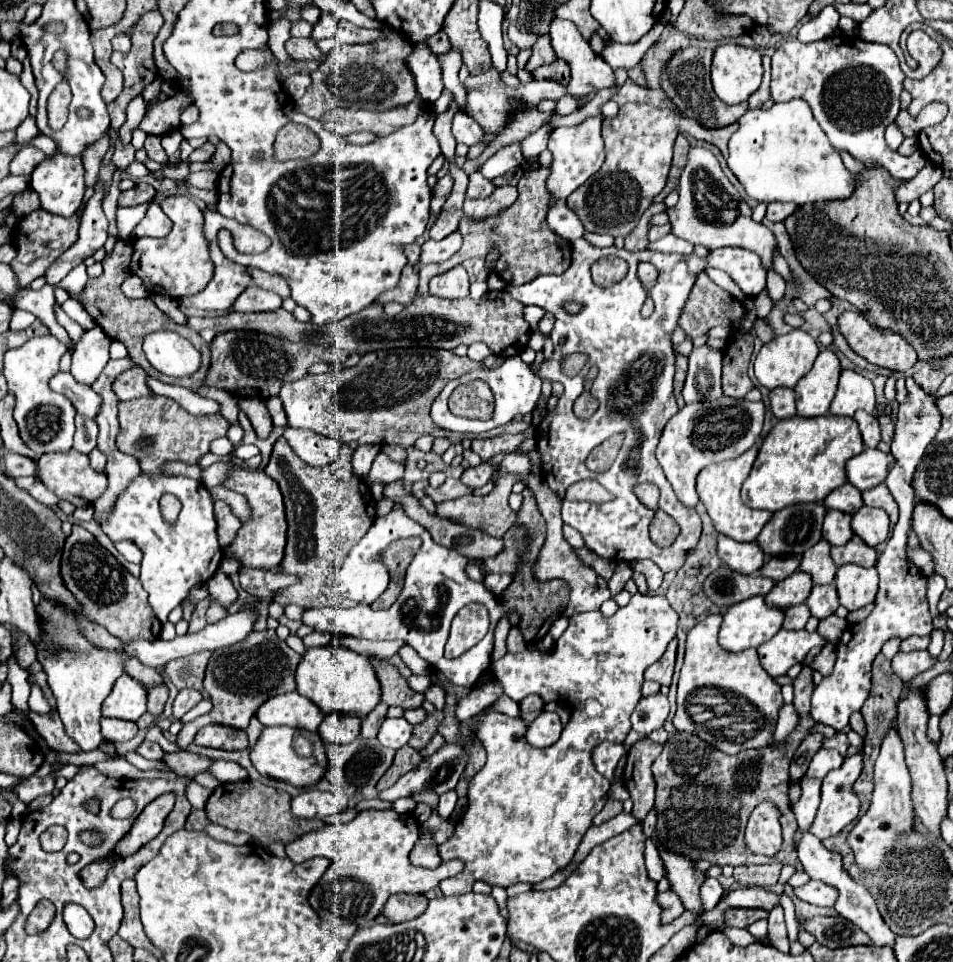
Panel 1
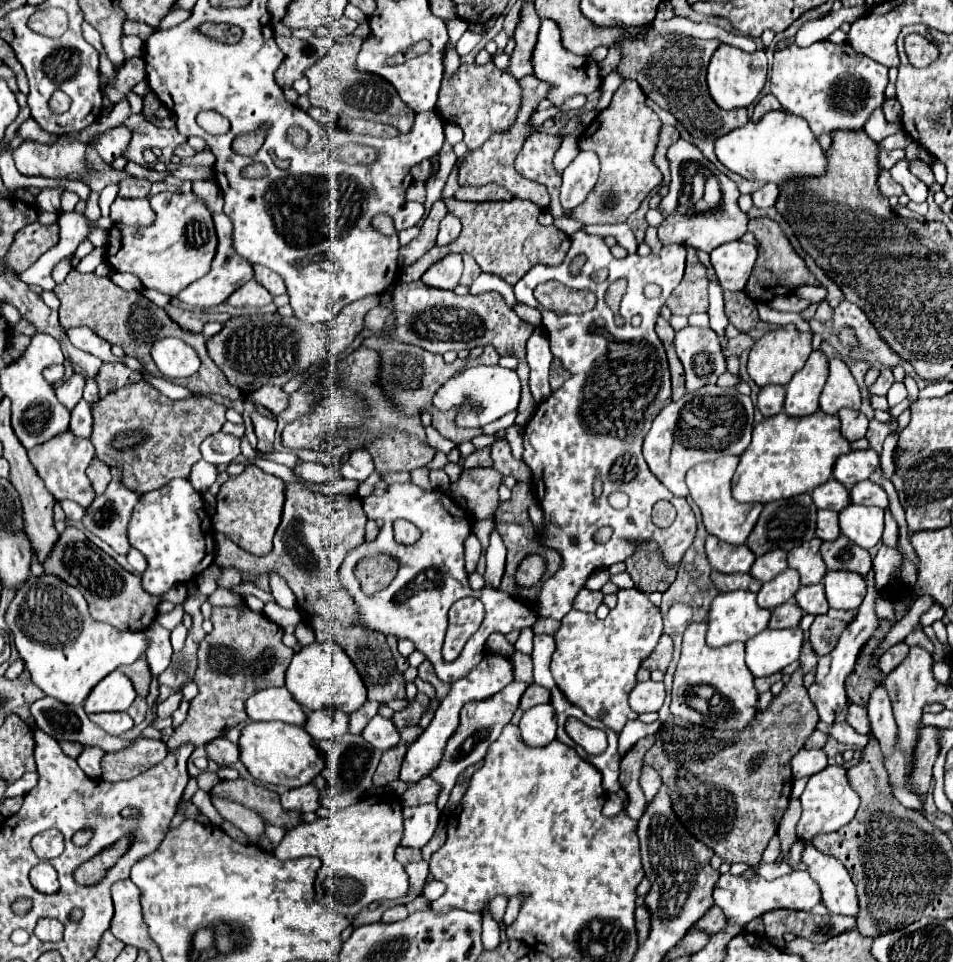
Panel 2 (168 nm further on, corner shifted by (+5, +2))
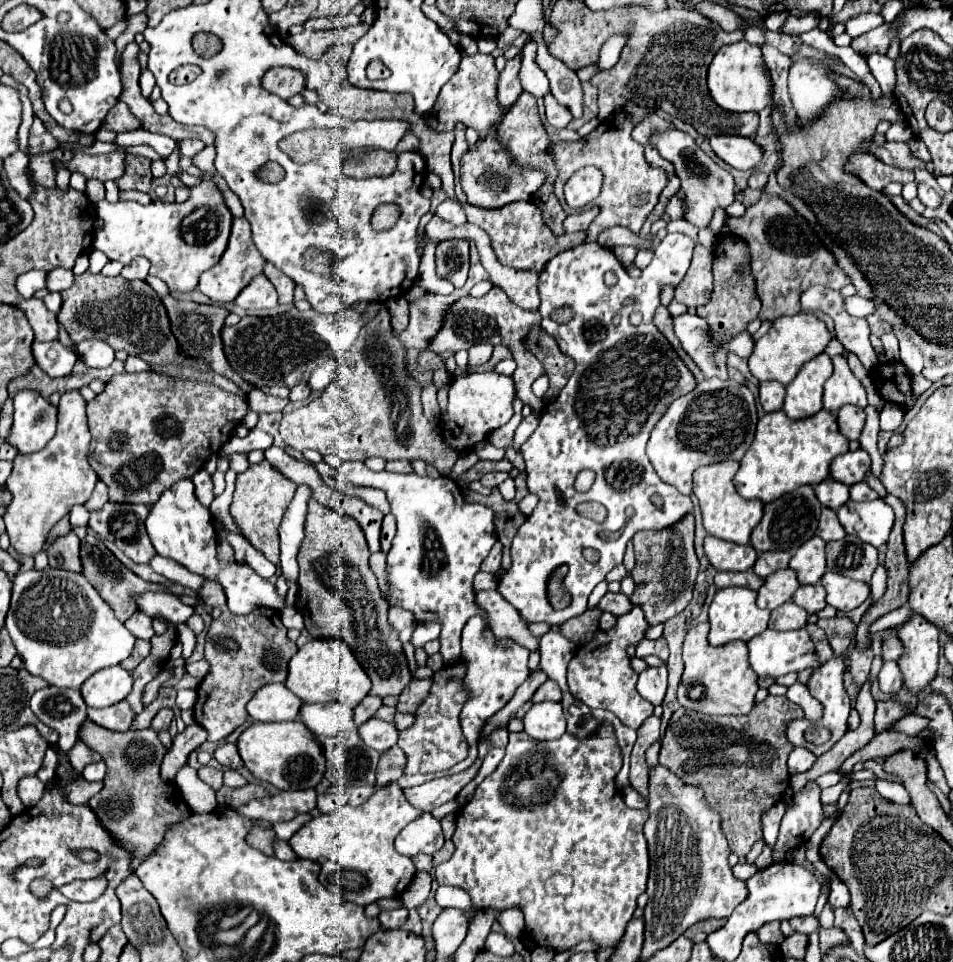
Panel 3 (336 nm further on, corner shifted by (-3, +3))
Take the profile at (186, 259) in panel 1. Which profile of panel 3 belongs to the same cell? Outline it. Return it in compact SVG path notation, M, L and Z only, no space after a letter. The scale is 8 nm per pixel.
M205 146L199 154L193 156L193 164L203 172L203 176L201 182L191 188L191 196L183 204L151 202L141 206L137 202L97 202L95 212L97 218L105 222L105 226L103 230L95 232L93 246L101 250L109 260L119 260L123 264L129 264L137 256L145 256L151 260L151 274L161 278L171 292L195 290L199 274L213 268L221 260L233 222L233 214L229 212L221 190L213 182L213 160L213 146Z

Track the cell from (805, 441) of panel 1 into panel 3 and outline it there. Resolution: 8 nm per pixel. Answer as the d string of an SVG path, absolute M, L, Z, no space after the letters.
M783 410L765 414L755 432L755 440L739 462L739 470L733 478L737 492L743 498L757 498L761 502L773 502L785 492L793 492L803 484L819 484L829 476L829 464L835 456L849 450L849 440L837 432L837 420L829 410L803 420L789 420Z

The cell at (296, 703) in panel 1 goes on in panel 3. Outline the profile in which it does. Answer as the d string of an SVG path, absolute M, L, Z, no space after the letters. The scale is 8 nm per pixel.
M269 684L253 694L247 712L255 722L285 722L297 720L301 706L303 702L285 684Z

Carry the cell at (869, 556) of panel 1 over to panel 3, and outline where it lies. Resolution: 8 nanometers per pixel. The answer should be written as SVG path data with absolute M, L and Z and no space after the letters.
M845 536L843 540L829 542L825 546L825 556L829 570L861 582L871 582L877 568L877 550L857 536Z

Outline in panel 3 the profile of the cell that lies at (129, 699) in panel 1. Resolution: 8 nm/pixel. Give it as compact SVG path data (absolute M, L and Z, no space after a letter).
M121 666L101 668L81 684L81 696L91 708L105 708L125 700L131 692L133 678Z

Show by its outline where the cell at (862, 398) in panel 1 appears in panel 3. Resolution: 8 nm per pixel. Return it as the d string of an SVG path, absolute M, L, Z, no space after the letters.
M833 356L833 374L825 382L823 408L837 412L845 404L855 404L859 408L867 406L867 396L863 384L853 376L847 360L843 356Z

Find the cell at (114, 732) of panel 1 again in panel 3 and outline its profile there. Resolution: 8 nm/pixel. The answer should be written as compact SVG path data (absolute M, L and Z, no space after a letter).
M121 700L117 704L107 706L107 708L89 708L87 716L89 716L89 720L93 720L95 724L99 724L107 730L125 732L131 726L133 710L129 708L129 704L125 700Z

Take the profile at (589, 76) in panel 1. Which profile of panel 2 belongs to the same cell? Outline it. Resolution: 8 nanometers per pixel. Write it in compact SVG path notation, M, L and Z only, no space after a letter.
M551 19L541 21L539 39L537 39L537 45L533 51L533 75L539 77L541 81L547 81L553 85L553 89L547 95L547 99L553 105L563 105L569 97L575 97L579 93L589 95L593 91L599 91L603 85L603 77L599 73L597 61L593 57L581 57L581 55L567 51L561 43L561 31L559 31L557 23Z

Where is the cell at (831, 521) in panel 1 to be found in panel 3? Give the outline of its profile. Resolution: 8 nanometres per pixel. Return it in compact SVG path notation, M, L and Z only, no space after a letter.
M823 508L821 516L819 516L819 532L817 532L825 542L831 542L831 540L841 540L845 538L845 530L841 528L837 516L833 510L829 508Z

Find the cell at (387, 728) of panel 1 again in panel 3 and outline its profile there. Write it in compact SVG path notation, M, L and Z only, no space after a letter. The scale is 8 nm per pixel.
M371 718L367 722L363 722L359 728L357 728L361 740L365 744L369 744L371 748L375 748L377 752L385 752L389 750L391 746L397 744L397 728L391 724L391 722L385 722L385 720L377 720L377 718Z

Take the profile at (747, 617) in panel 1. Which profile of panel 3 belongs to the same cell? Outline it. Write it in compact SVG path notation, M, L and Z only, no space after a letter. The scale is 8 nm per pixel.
M723 588L715 592L715 598L709 606L709 624L711 624L709 644L711 646L723 646L733 640L747 642L767 628L771 612L757 608L755 598L757 598L757 592L751 588Z

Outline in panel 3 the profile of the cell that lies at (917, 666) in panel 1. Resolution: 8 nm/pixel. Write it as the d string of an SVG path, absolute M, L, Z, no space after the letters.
M883 630L883 632L881 632L881 640L883 640L881 658L883 658L883 660L899 660L903 644L899 642L897 634L895 634L895 632L889 632L889 630Z

